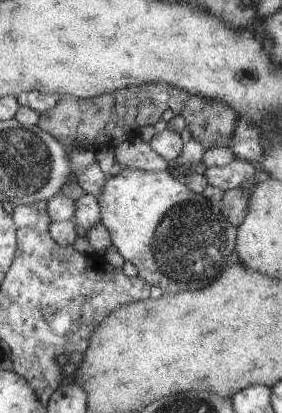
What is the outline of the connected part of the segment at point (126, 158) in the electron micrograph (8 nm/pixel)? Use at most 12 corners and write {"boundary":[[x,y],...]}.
{"boundary":[[139,137],[115,147],[120,168],[167,172],[171,162]]}

